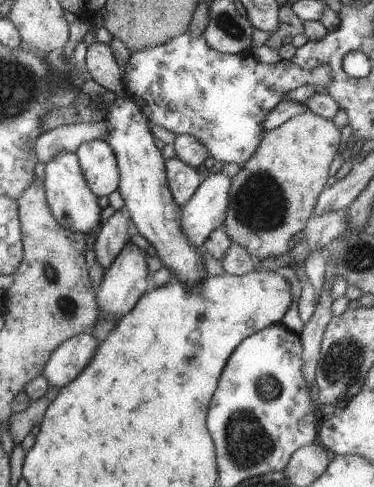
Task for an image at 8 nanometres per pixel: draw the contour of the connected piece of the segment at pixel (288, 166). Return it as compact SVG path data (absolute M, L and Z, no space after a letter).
M308 109L264 132L255 153L230 177L229 203L223 220L230 243L243 247L256 262L267 257L285 255L289 251L289 239L306 226L316 199L326 185L329 165L339 155L339 141L339 130L333 121L317 117Z

